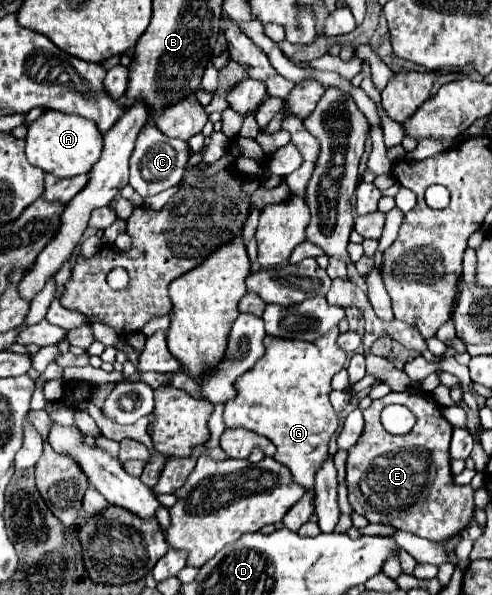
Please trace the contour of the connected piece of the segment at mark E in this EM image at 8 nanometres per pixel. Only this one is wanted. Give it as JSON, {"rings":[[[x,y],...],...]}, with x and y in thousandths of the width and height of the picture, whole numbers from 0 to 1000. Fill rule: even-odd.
{"rings":[[[852,657],[852,661],[791,661],[774,671],[762,671],[742,691],[742,721],[730,734],[730,741],[709,755],[705,768],[705,818],[709,818],[709,845],[722,862],[738,866],[750,879],[787,879],[815,892],[843,896],[852,903],[900,913],[917,906],[921,899],[949,889],[949,882],[961,872],[961,822],[953,815],[933,818],[921,815],[921,798],[913,785],[913,738],[921,714],[900,701],[900,684],[888,681],[884,667],[876,661]],[[815,677],[831,684],[831,691],[848,701],[843,718],[827,731],[795,731],[778,721],[770,697],[783,681]]]}

